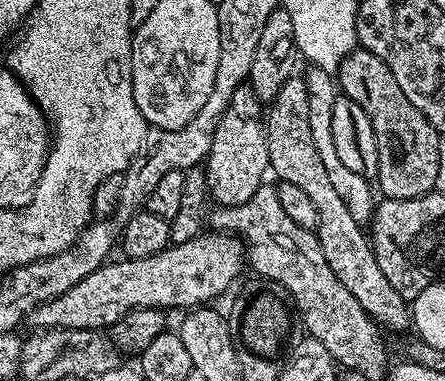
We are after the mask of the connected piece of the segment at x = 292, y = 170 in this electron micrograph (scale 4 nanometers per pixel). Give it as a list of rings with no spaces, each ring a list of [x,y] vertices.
[[[293,76],[281,86],[281,92],[279,97],[274,102],[270,103],[269,109],[265,114],[265,121],[267,123],[267,143],[269,144],[269,160],[271,161],[270,169],[273,174],[276,174],[276,179],[279,182],[288,182],[289,184],[297,184],[297,188],[301,188],[308,194],[309,200],[313,200],[313,205],[317,207],[317,220],[319,221],[318,235],[319,243],[321,244],[321,252],[325,256],[325,261],[328,262],[329,268],[333,268],[333,276],[337,276],[337,280],[341,280],[341,284],[345,284],[346,290],[357,300],[357,304],[361,304],[361,308],[365,308],[365,312],[373,319],[373,321],[379,323],[380,327],[384,331],[387,330],[403,330],[412,325],[411,308],[408,299],[401,296],[401,292],[397,292],[397,288],[393,288],[393,284],[389,284],[389,280],[385,277],[385,272],[381,272],[381,264],[377,264],[377,256],[375,250],[371,247],[370,237],[365,233],[364,227],[357,220],[353,220],[352,214],[349,212],[349,208],[345,208],[345,200],[341,200],[341,195],[333,189],[333,183],[329,180],[329,172],[325,172],[325,164],[321,164],[321,155],[317,153],[317,147],[313,144],[313,131],[309,129],[309,92],[305,88],[302,77]]]

